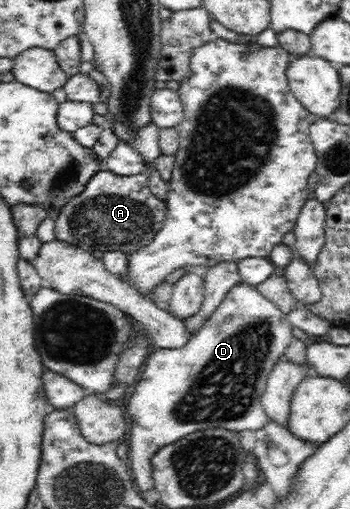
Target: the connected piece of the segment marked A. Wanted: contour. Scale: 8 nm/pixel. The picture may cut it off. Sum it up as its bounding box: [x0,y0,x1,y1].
[54,169,167,255]

